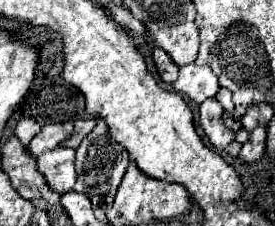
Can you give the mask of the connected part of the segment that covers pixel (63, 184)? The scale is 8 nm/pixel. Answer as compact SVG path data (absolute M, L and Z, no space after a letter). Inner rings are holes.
M60 146L56 150L46 150L42 156L36 156L38 172L46 178L50 190L64 194L74 188L76 182L74 158L76 152L72 148L60 148Z

